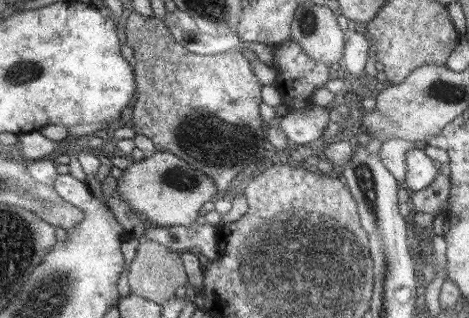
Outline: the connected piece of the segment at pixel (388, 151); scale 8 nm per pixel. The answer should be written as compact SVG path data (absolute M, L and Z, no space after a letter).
M388 139L381 144L377 156L386 166L389 174L393 175L393 178L396 178L396 181L403 185L406 170L404 162L405 152L411 148L423 148L424 146L425 142L421 141L411 143L404 139Z

